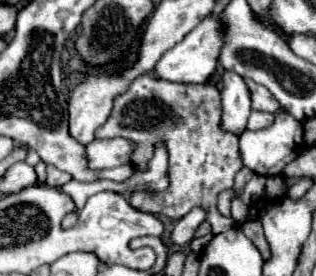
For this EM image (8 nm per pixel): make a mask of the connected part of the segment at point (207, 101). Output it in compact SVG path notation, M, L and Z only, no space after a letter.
M142 74L132 82L128 92L114 100L112 114L106 124L98 128L96 138L130 140L134 144L134 168L146 168L158 140L166 144L170 184L164 192L130 192L130 204L134 208L172 220L180 220L192 208L202 208L206 212L206 222L212 226L212 234L226 232L234 226L234 220L224 218L216 210L216 198L222 190L234 186L234 176L242 168L242 158L238 152L238 134L222 128L222 98L214 84L174 84L152 74Z

